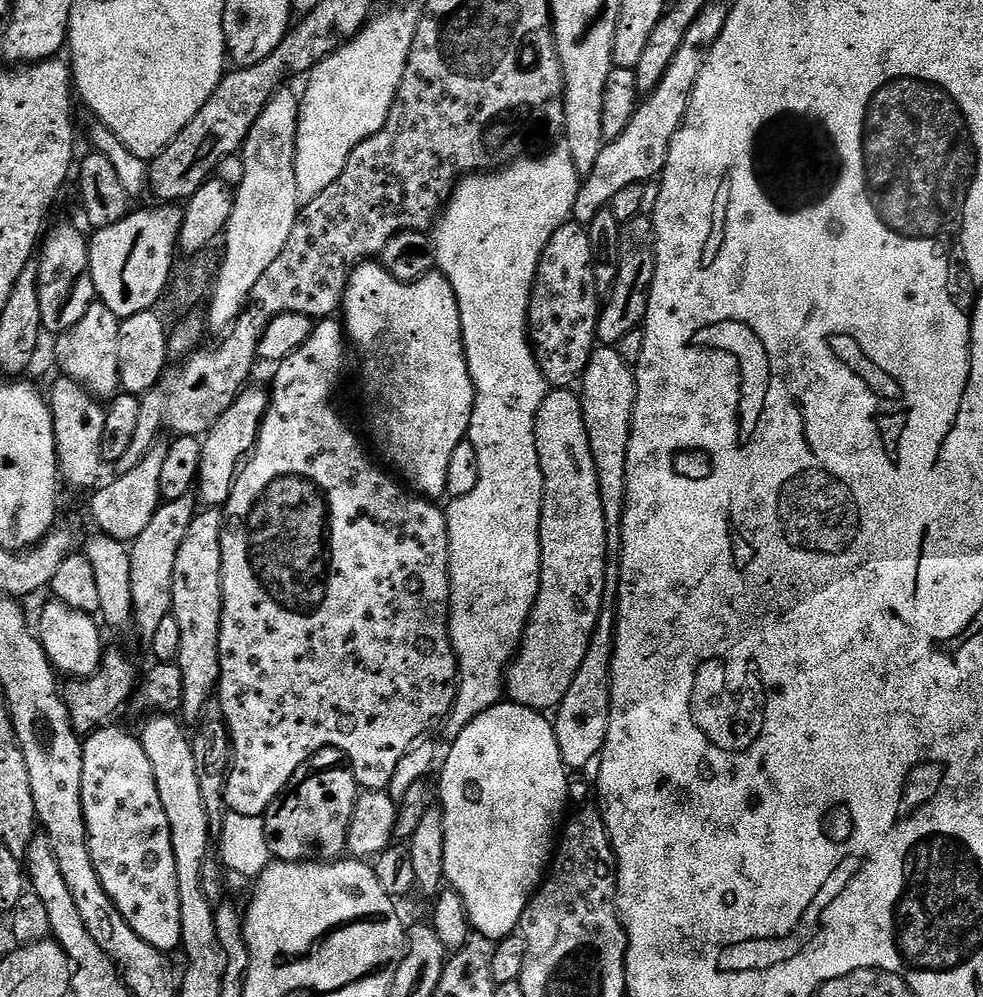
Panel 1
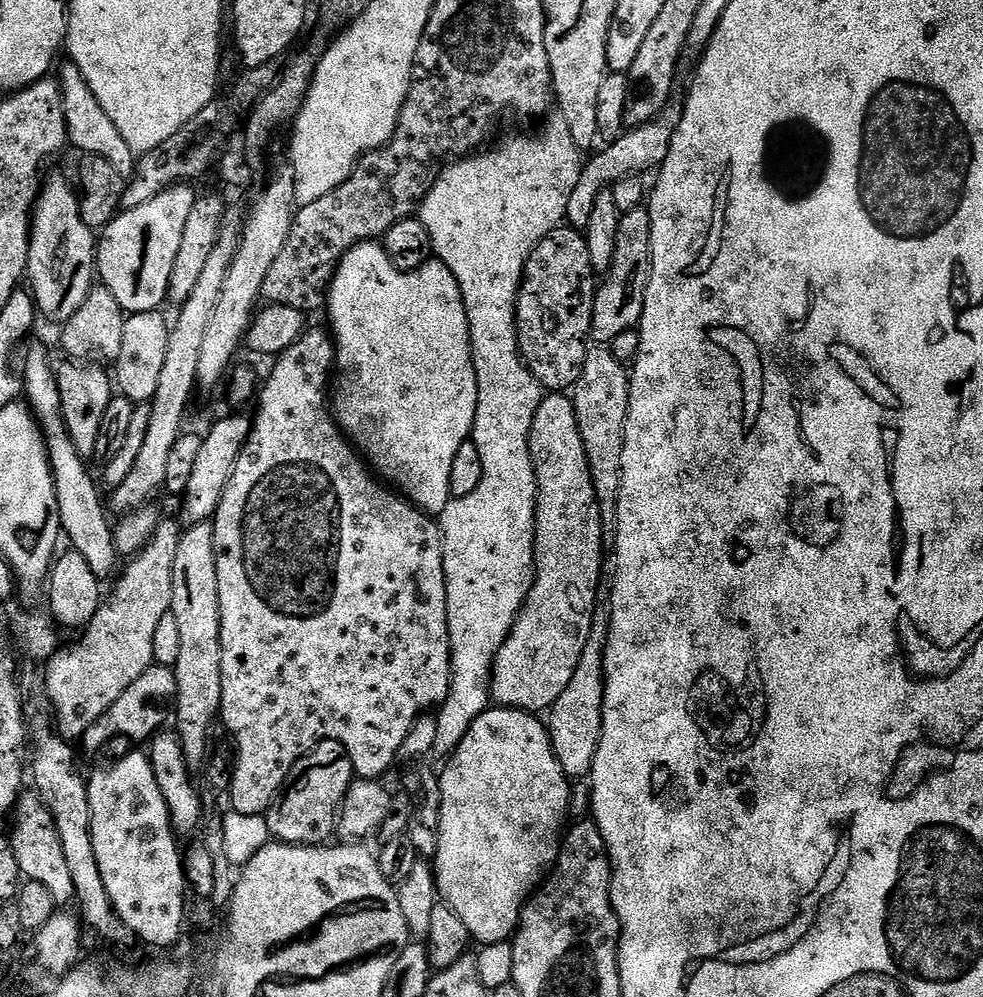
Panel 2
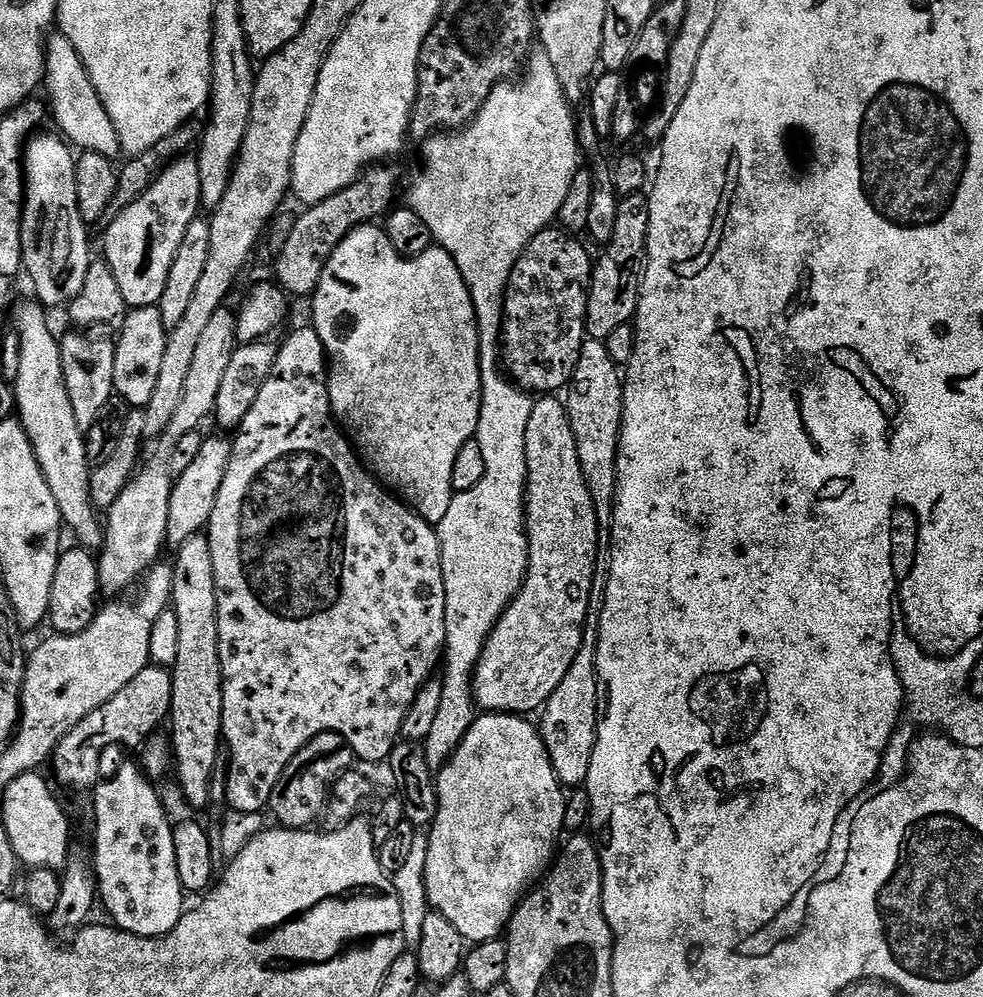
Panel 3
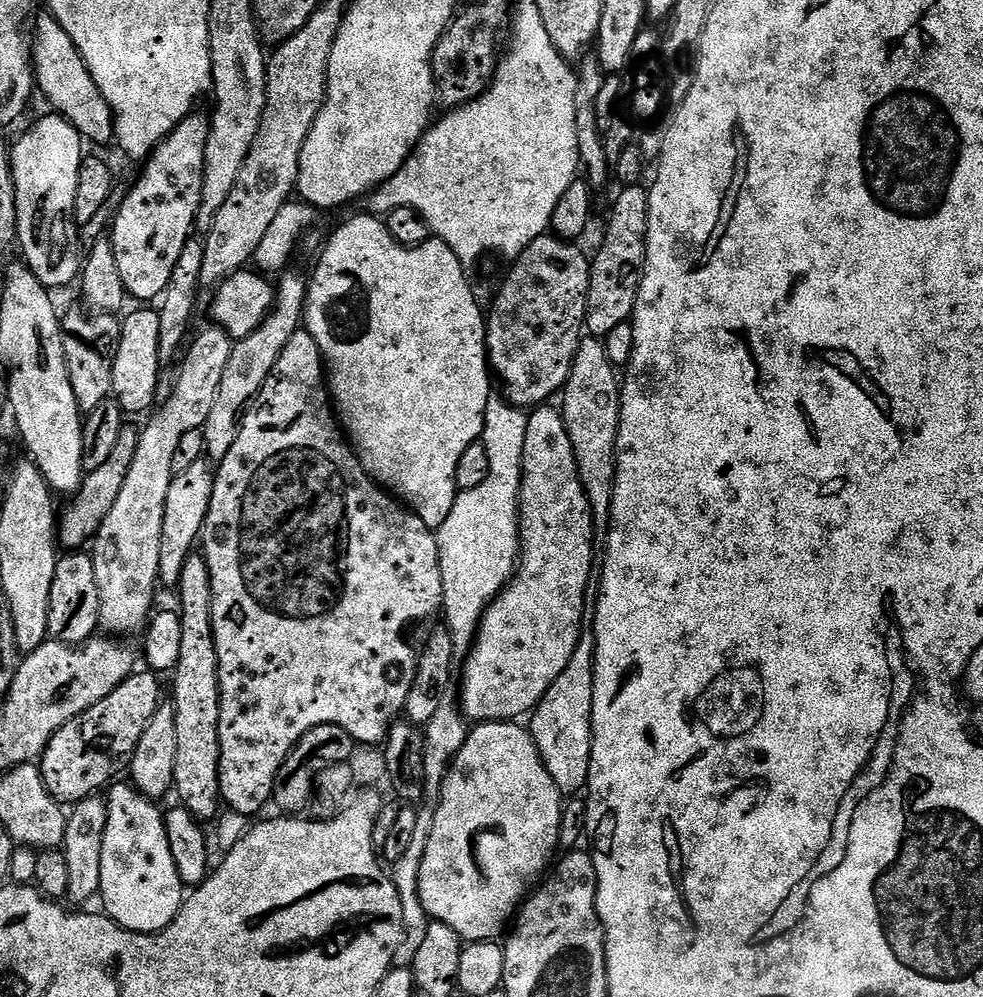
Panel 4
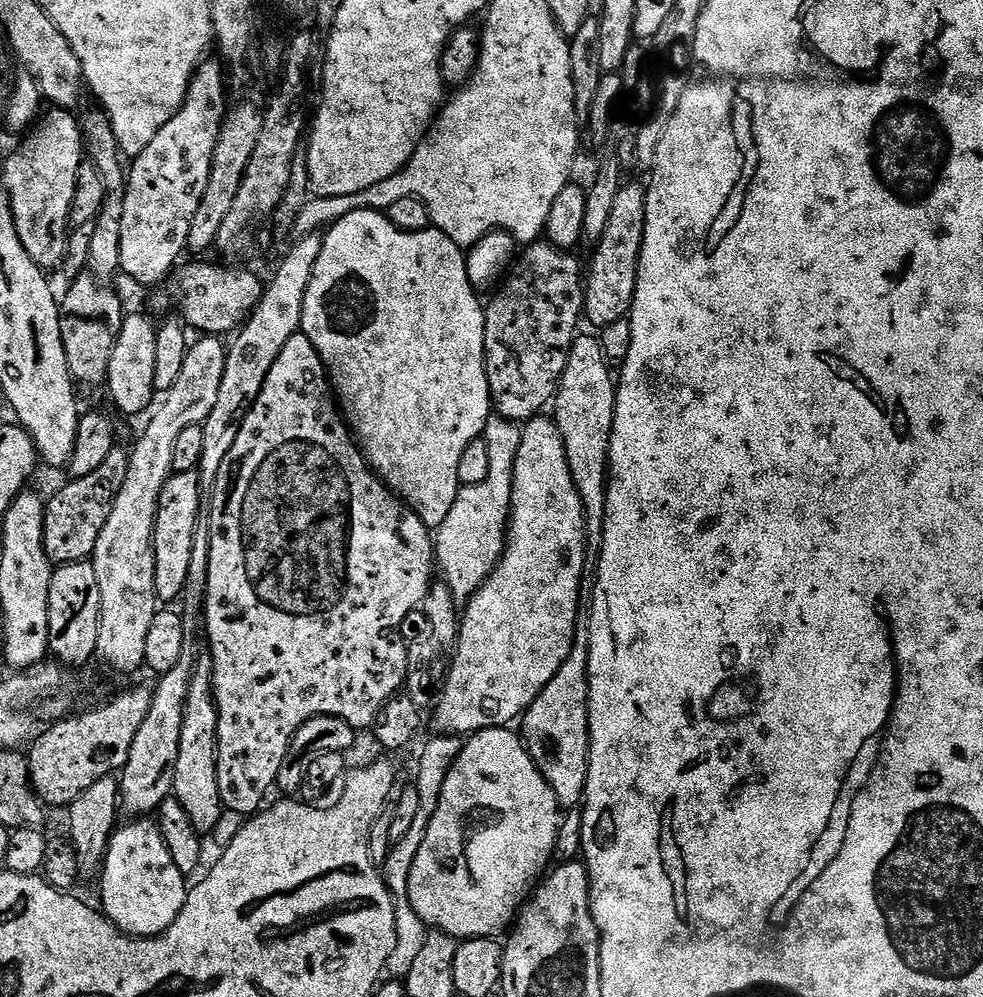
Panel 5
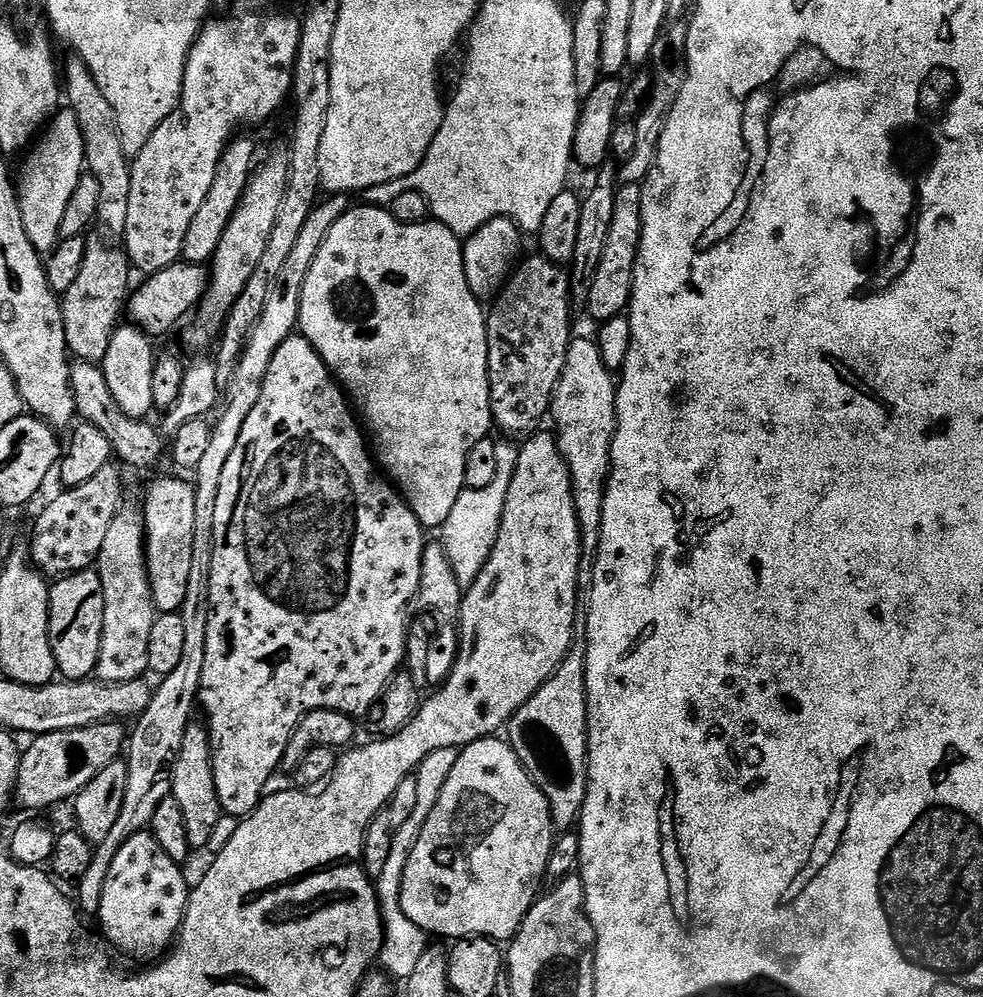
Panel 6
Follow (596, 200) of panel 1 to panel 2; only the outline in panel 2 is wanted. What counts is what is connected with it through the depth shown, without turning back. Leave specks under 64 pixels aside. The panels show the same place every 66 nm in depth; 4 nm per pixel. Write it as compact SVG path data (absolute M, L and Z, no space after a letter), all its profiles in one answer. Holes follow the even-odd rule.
M655 118L638 128L623 133L621 139L609 143L605 152L600 152L592 161L585 163L580 169L578 184L570 193L570 202L566 202L566 220L571 227L583 230L586 222L590 222L590 210L594 208L594 198L598 198L600 191L615 184L624 176L633 173L644 174L647 168L655 169L664 163L668 148L672 144L674 128L667 124L664 118Z

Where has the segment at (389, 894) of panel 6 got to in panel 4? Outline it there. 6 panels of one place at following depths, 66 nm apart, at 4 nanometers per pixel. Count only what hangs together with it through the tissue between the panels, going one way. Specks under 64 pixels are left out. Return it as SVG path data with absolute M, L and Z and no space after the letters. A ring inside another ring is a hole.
M448 687L442 696L441 705L430 718L428 724L423 725L424 734L424 799L416 808L418 822L414 826L413 839L410 841L406 853L398 858L398 862L391 865L390 875L398 890L399 900L402 902L404 939L395 951L393 965L395 967L411 967L413 958L418 954L423 939L426 938L426 931L432 923L425 913L425 908L418 898L418 874L421 870L422 857L426 850L426 843L430 838L430 826L434 826L434 814L440 801L440 791L444 780L448 777L448 770L452 766L452 759L462 750L470 731L466 723L466 717L458 703L458 692L455 687Z

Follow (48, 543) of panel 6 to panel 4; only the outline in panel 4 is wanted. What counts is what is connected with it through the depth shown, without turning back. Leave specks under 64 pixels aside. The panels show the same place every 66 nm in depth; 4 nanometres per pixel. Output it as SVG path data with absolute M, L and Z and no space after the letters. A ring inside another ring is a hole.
M125 426L118 434L118 443L115 444L109 460L98 466L98 470L85 475L79 490L69 499L72 501L65 506L64 512L62 508L58 516L58 527L55 529L55 538L61 549L83 549L95 537L96 531L102 526L106 514L110 514L114 501L118 499L118 494L126 483L126 474L130 474L130 462L134 462L137 435L135 427L132 429L132 426Z

